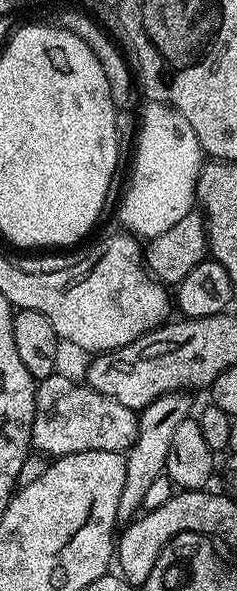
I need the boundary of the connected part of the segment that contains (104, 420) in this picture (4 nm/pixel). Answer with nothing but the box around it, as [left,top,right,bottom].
[32,372,138,458]

